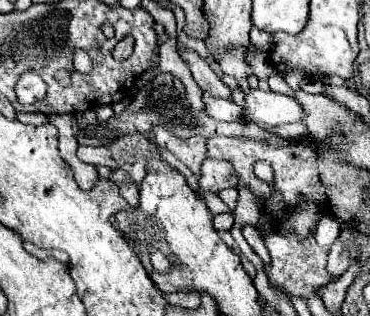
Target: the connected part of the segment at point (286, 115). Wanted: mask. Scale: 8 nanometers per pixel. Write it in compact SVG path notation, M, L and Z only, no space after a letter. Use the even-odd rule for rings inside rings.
M261 89L245 93L243 119L247 121L265 123L273 127L283 123L297 123L301 115L303 115L301 105L293 97L273 91L261 91Z

